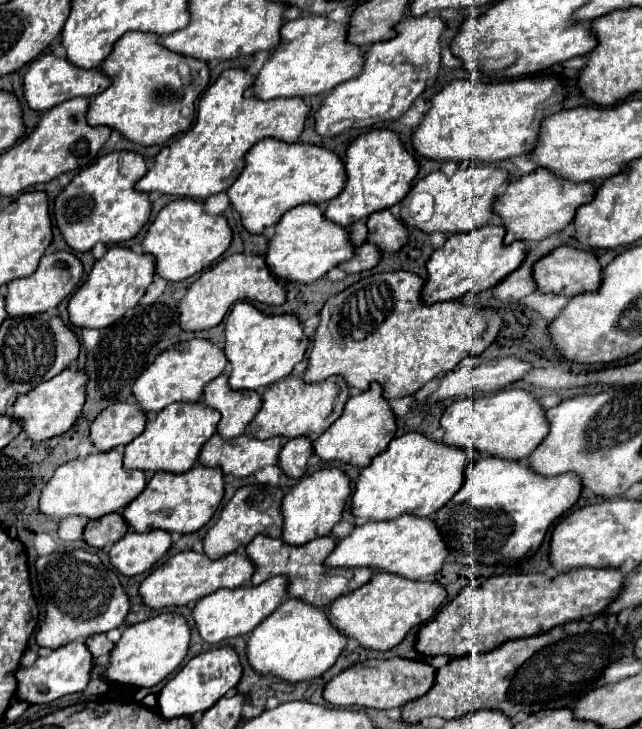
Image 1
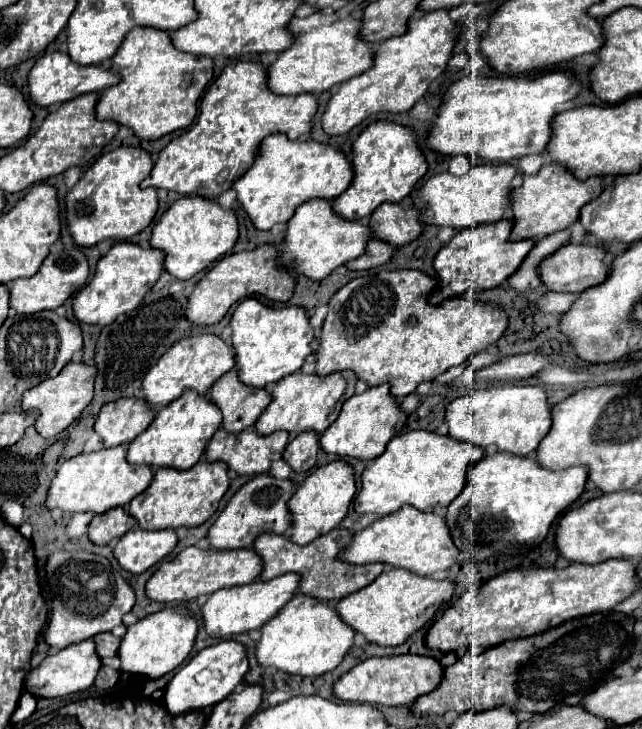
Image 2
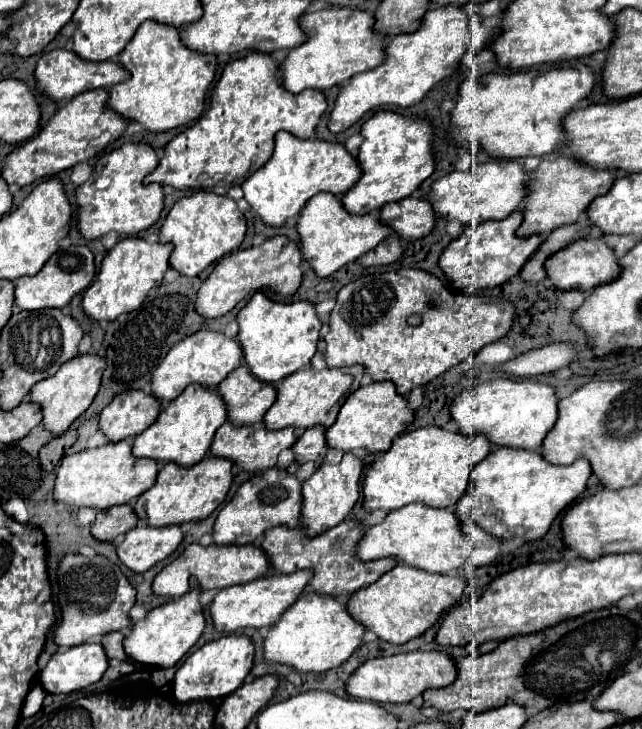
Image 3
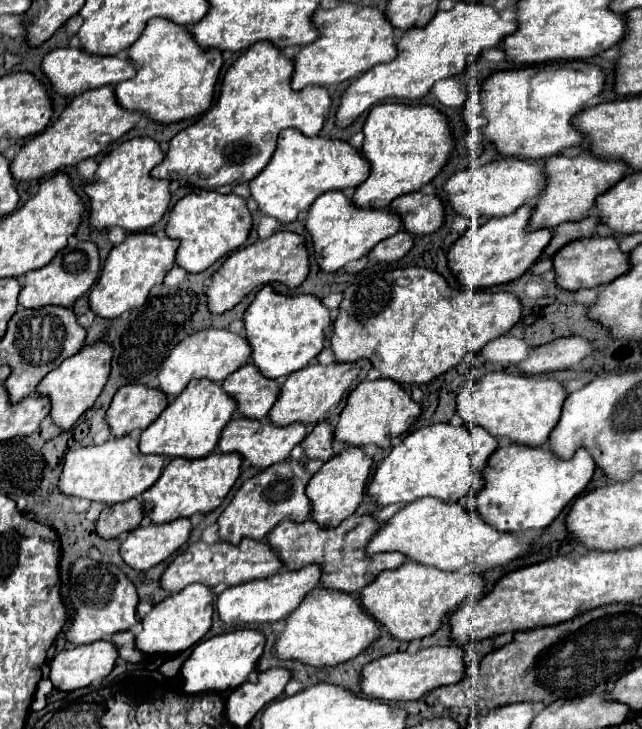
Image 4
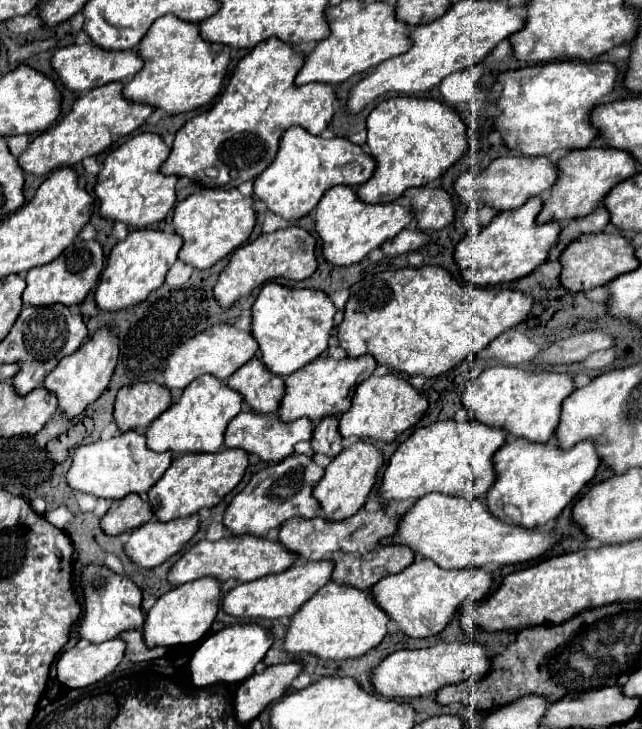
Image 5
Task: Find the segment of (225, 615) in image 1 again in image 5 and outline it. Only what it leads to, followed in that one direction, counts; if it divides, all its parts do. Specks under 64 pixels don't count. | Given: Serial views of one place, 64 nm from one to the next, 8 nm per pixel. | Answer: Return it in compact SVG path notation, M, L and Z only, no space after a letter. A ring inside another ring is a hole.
M326 560L322 562L306 562L306 564L294 564L292 568L280 572L280 574L270 574L264 578L258 578L254 582L244 582L232 588L228 594L222 598L222 610L230 616L236 618L266 618L266 620L278 620L278 618L290 618L298 608L322 588L322 584L330 582L330 564Z

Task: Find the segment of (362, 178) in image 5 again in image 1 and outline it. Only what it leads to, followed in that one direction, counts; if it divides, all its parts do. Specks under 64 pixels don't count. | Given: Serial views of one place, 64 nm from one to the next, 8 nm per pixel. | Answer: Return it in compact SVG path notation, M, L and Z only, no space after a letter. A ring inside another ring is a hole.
M260 140L246 152L244 168L236 182L226 190L232 210L242 218L242 226L250 234L262 234L266 228L278 222L282 212L288 212L300 204L326 204L338 192L342 192L346 182L346 172L342 160L322 148L312 144L282 144L278 140Z

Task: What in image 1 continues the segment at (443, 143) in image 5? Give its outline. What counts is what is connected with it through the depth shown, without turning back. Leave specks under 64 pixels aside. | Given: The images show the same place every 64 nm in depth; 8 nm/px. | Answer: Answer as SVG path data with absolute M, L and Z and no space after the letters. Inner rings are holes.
M384 128L372 130L352 140L350 146L346 148L344 168L346 168L344 190L336 198L332 198L324 208L326 220L344 228L358 222L360 218L368 218L372 212L380 212L404 200L414 176L418 174L414 154L402 146L396 132Z

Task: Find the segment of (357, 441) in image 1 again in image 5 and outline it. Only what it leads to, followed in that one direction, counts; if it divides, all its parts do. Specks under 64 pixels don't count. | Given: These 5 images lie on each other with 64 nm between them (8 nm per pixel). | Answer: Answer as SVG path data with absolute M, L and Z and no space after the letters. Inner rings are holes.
M386 374L382 378L370 376L368 380L360 382L354 396L352 406L340 416L338 432L342 438L370 438L382 442L394 442L402 432L410 430L420 422L428 408L424 396L420 396L410 382L400 374Z

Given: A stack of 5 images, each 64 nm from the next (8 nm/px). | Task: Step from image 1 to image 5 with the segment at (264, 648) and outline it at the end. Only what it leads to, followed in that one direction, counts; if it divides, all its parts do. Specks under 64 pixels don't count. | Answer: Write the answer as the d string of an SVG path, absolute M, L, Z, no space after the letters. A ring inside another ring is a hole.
M326 584L290 618L284 638L284 652L292 656L306 652L320 660L358 658L382 642L388 622L390 620L374 604L374 598L368 592L342 588L342 584Z

